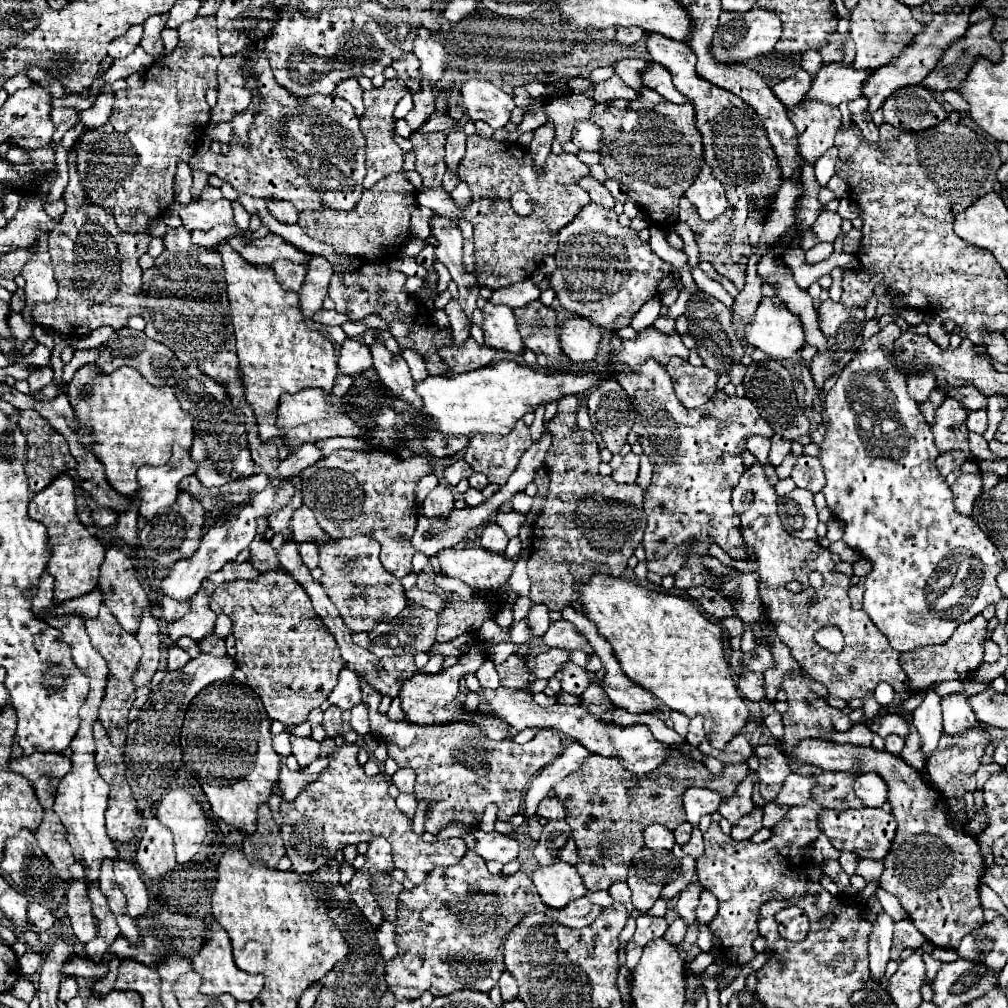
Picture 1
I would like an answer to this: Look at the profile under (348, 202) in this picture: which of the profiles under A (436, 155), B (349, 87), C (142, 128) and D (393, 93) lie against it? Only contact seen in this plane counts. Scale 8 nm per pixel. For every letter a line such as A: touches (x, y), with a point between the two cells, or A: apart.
A: apart
B: touches (349, 102)
C: touches (216, 73)
D: touches (364, 151)

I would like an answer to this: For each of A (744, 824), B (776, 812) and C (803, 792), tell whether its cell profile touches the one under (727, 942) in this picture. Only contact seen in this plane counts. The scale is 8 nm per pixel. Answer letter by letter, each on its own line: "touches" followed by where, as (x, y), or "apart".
A: touches (740, 840)
B: touches (781, 819)
C: touches (800, 804)

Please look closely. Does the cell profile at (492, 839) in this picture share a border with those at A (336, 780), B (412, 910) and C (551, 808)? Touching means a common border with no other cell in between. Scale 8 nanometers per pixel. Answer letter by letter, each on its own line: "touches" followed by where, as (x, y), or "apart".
A: touches (464, 843)
B: touches (477, 855)
C: apart

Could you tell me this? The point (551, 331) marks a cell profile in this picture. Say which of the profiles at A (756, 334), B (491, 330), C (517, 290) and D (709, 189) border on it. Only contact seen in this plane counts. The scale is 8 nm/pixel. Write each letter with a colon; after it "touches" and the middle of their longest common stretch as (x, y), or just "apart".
A: apart
B: touches (517, 329)
C: touches (525, 303)
D: apart

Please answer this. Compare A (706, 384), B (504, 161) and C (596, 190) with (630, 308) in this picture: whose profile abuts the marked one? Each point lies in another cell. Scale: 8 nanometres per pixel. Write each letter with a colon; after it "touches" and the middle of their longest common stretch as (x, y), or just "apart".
A: apart
B: touches (576, 215)
C: touches (602, 206)

